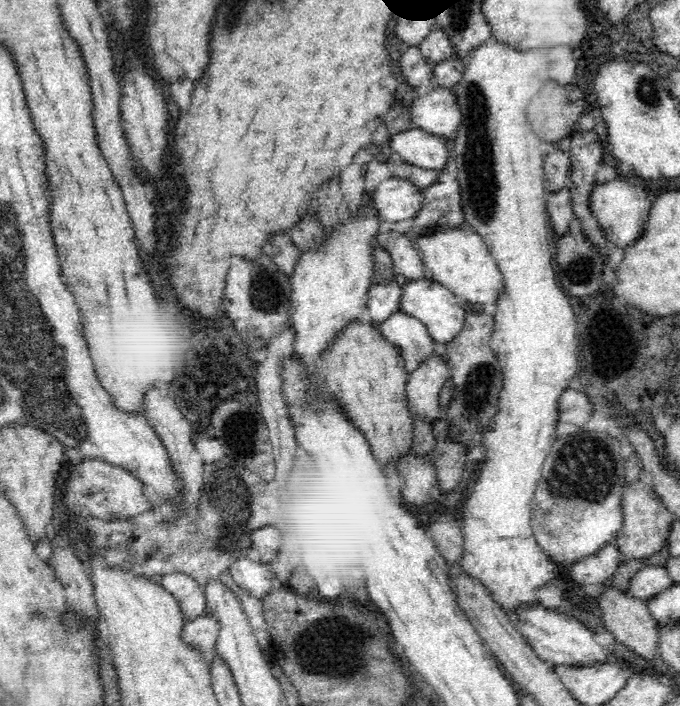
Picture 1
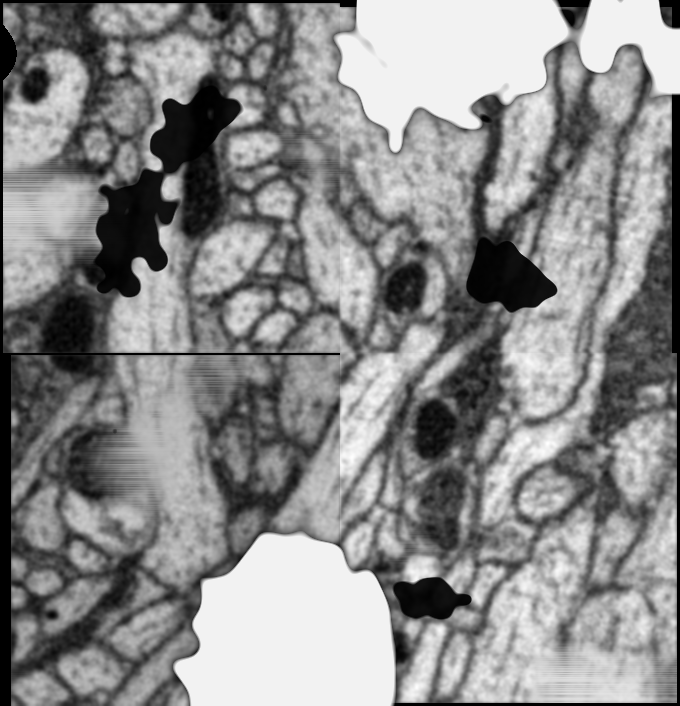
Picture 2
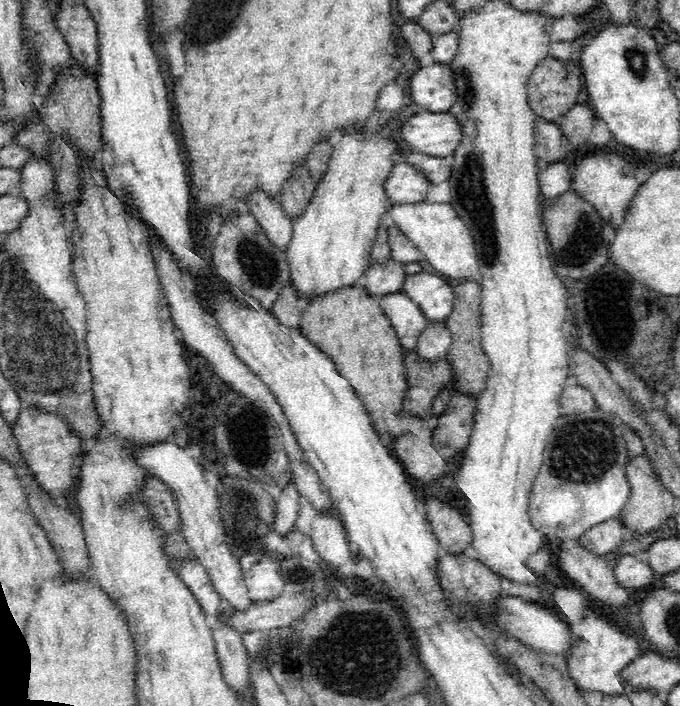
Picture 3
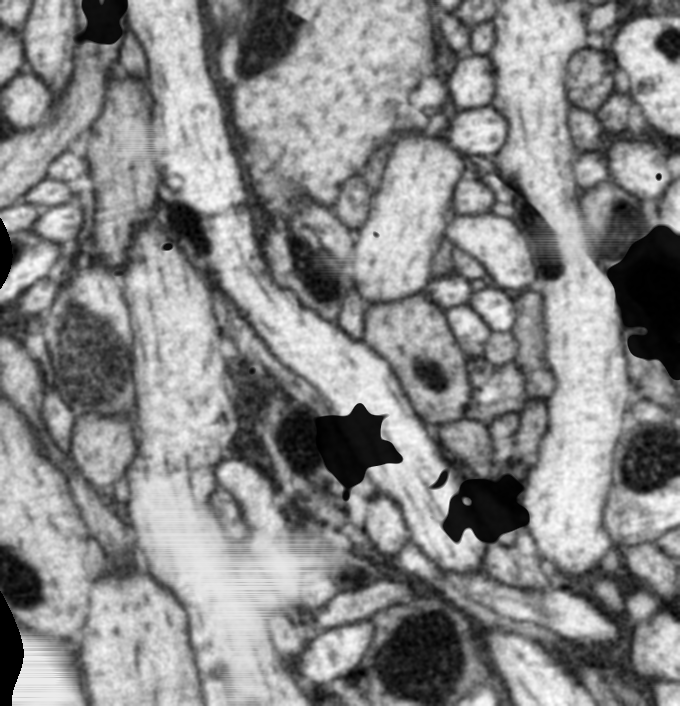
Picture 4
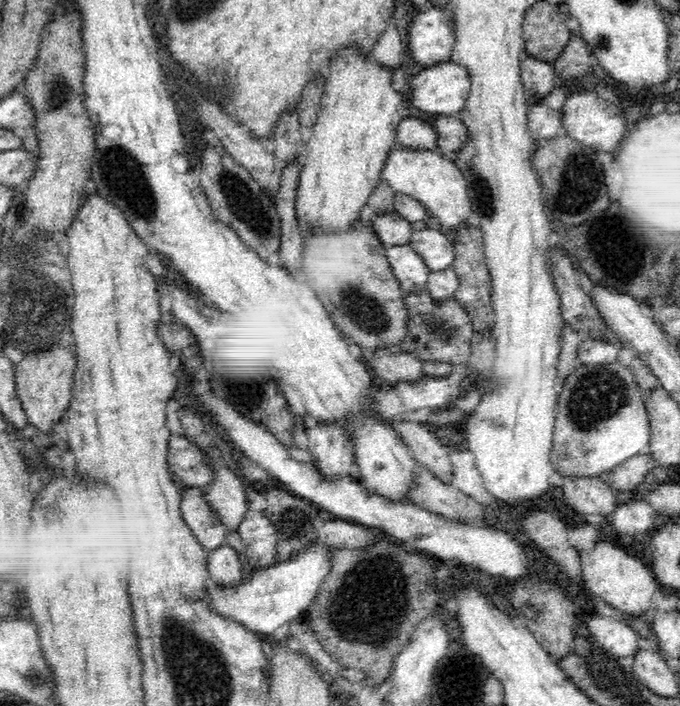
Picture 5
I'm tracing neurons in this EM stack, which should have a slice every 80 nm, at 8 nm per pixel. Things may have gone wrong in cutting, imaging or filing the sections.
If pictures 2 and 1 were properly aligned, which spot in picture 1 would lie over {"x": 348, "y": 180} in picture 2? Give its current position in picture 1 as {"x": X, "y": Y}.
{"x": 323, "y": 174}

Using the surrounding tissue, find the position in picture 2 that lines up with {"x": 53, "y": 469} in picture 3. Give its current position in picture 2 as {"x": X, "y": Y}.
{"x": 630, "y": 458}

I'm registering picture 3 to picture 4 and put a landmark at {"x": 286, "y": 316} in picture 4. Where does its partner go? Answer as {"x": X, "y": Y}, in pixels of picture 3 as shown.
{"x": 239, "y": 307}

